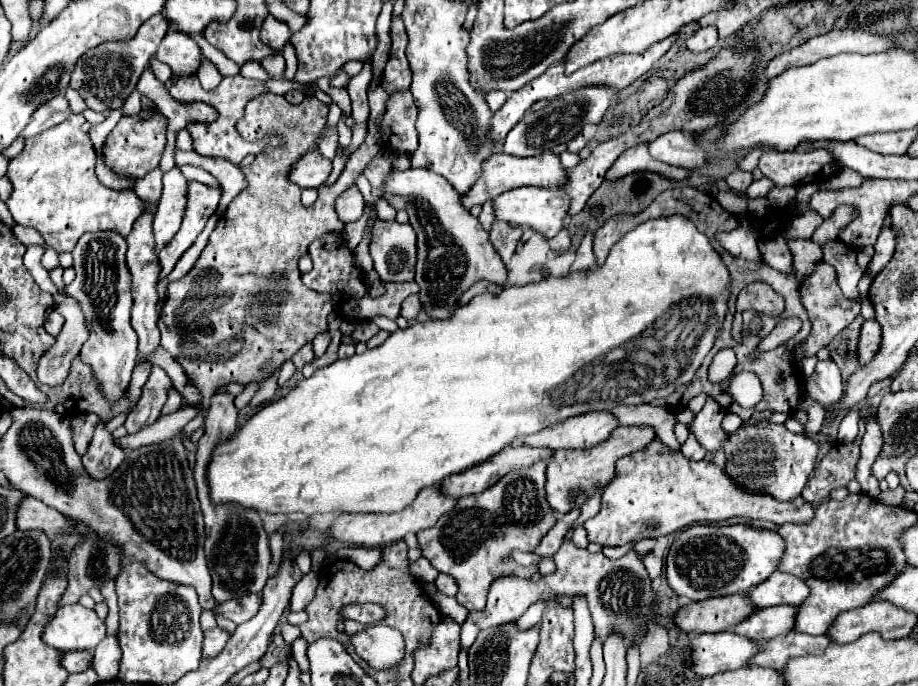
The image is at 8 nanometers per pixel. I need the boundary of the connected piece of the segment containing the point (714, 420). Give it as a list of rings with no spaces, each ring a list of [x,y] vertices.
[[[707,396],[705,406],[701,408],[701,412],[695,416],[693,424],[691,424],[691,432],[697,436],[699,444],[707,450],[717,450],[725,432],[721,428],[721,420],[723,420],[725,412],[723,408],[719,408],[719,404]]]

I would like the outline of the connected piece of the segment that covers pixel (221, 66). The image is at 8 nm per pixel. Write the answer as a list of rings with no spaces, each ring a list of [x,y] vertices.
[[[197,34],[197,36],[191,36],[191,38],[193,38],[193,40],[197,40],[197,44],[199,44],[199,48],[201,48],[203,56],[205,56],[205,58],[209,58],[209,60],[217,66],[217,70],[219,70],[223,76],[237,76],[237,74],[239,74],[241,66],[239,66],[239,64],[235,64],[233,60],[227,60],[227,58],[225,58],[217,48],[211,48],[211,44],[207,44],[205,36]]]

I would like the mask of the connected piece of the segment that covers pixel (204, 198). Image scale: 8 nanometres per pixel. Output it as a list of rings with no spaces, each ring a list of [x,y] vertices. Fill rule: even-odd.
[[[189,182],[187,186],[187,206],[185,206],[185,216],[181,230],[175,234],[171,244],[163,248],[159,254],[159,264],[161,264],[161,278],[165,278],[171,268],[177,264],[177,260],[183,256],[183,252],[193,246],[195,238],[199,232],[205,228],[205,222],[209,216],[217,210],[221,192],[215,188],[207,188],[201,182]]]

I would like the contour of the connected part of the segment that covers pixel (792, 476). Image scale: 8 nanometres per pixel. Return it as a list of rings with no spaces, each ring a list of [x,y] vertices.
[[[759,422],[733,432],[723,450],[727,454],[727,474],[735,476],[739,484],[755,492],[767,492],[777,500],[793,500],[809,480],[819,448],[813,438],[791,434],[783,424]]]

